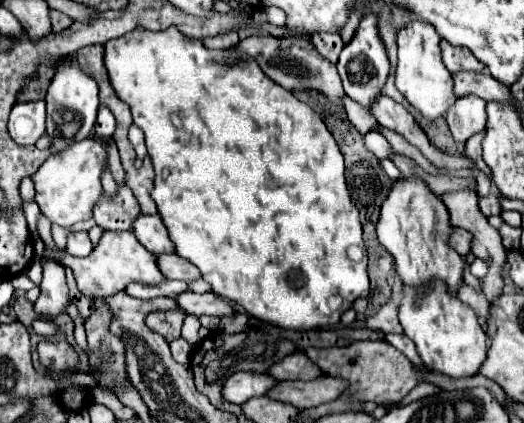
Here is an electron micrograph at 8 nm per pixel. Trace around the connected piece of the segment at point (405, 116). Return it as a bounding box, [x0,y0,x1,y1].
[370,95,474,171]

